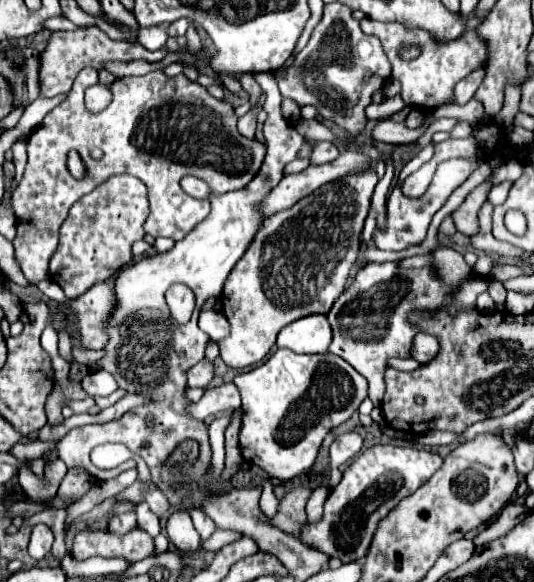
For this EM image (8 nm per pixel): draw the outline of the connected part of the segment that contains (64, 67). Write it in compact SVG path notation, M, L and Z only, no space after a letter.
M79 26L75 30L55 30L49 34L45 50L39 54L41 68L39 68L39 88L41 96L57 96L61 92L69 92L73 86L75 76L85 66L93 66L95 70L103 68L103 62L107 60L147 60L147 62L161 62L169 54L167 48L159 48L155 52L149 52L139 42L129 40L111 40L99 26Z

